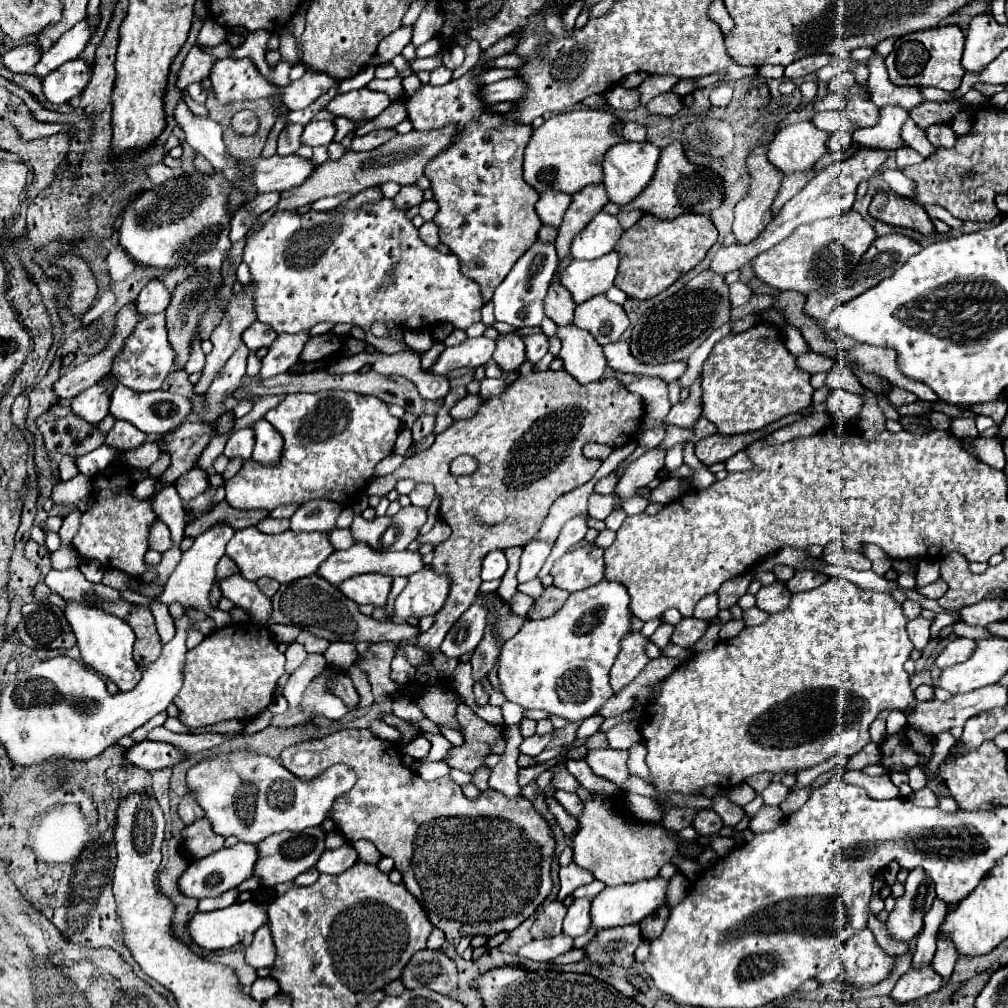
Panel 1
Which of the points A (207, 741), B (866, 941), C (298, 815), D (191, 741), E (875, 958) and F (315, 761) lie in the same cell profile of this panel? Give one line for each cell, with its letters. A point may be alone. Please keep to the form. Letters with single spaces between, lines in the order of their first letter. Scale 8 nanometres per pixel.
A D
B E
C
F

